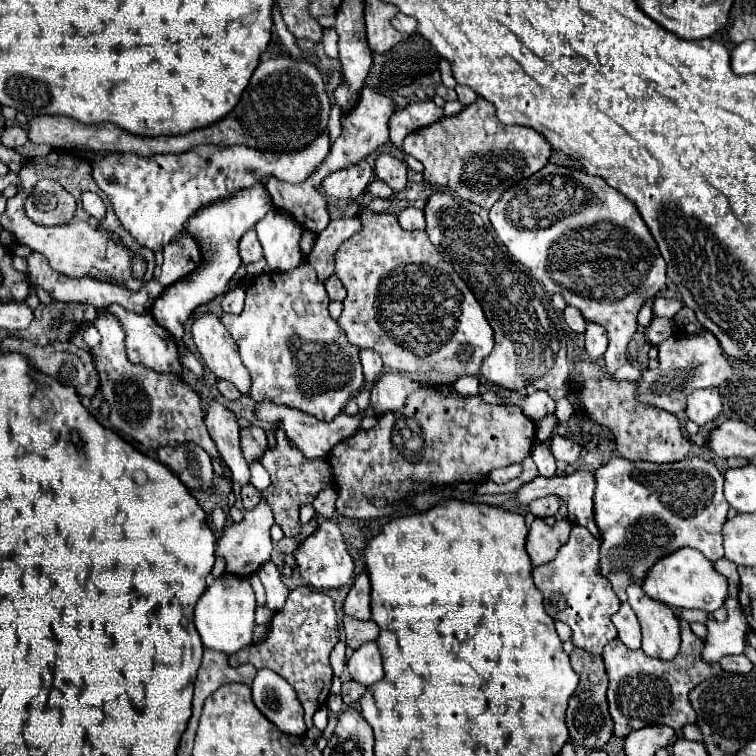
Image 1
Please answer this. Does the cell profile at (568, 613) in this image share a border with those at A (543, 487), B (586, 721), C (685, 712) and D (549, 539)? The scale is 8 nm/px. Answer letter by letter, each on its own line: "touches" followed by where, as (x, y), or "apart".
A: touches (587, 530)
B: touches (587, 651)
C: touches (606, 644)
D: touches (558, 550)

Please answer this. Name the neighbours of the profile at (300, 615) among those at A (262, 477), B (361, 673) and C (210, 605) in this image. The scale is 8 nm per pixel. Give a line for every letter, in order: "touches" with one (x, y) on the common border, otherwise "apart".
A: apart
B: apart
C: touches (239, 649)

